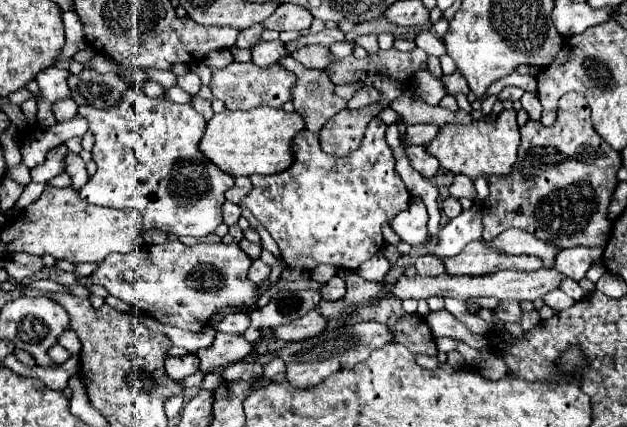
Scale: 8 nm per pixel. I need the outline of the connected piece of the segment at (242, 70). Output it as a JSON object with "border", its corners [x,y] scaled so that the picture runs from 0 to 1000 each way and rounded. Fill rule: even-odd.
{"border":[[[404,143],[397,148],[368,148],[356,162],[340,166],[340,185],[337,185],[337,213],[343,222],[343,232],[352,232],[359,241],[362,255],[375,260],[375,255],[404,255],[413,246],[429,246],[429,251],[451,251],[451,241],[458,241],[464,232],[464,204],[470,199],[470,176],[451,157],[445,157],[445,148],[432,152],[432,157],[410,157]]]}

